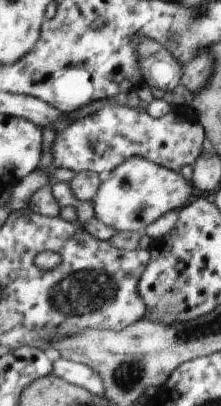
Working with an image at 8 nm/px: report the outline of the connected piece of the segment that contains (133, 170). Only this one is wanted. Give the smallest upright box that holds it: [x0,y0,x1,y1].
[93,156,198,234]

